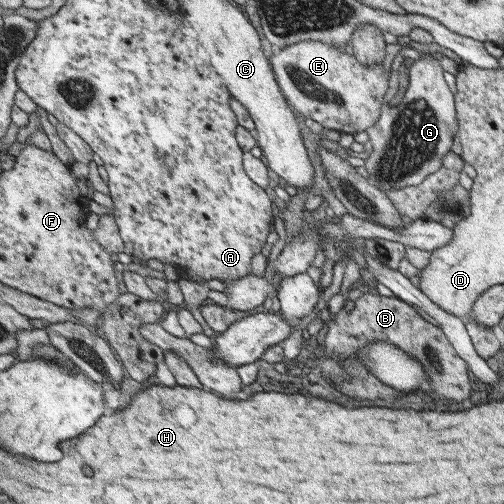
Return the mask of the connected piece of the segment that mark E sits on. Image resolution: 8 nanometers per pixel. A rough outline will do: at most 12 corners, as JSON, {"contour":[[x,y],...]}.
{"contour":[[304,41],[271,64],[288,102],[351,135],[375,124],[389,73]]}

